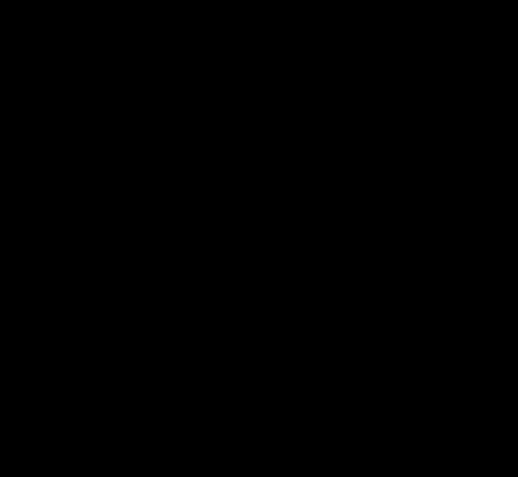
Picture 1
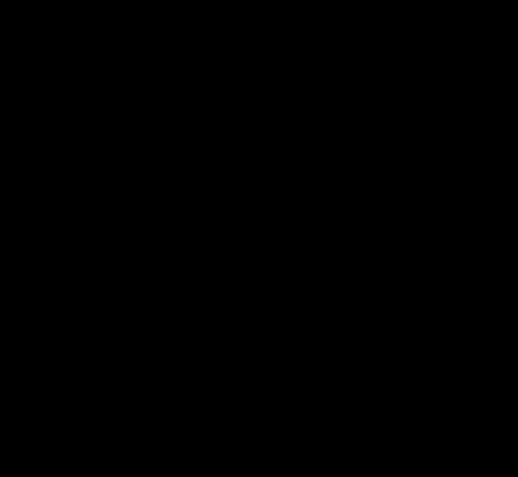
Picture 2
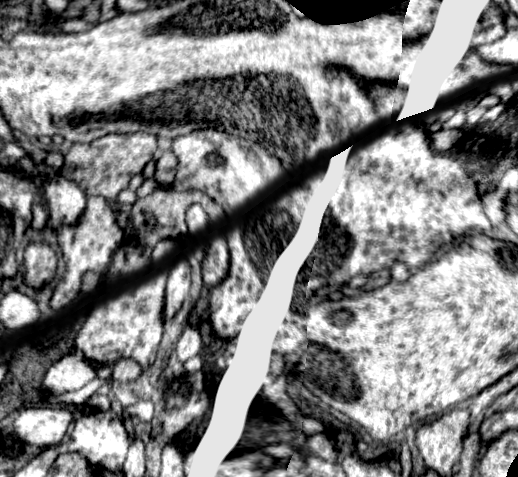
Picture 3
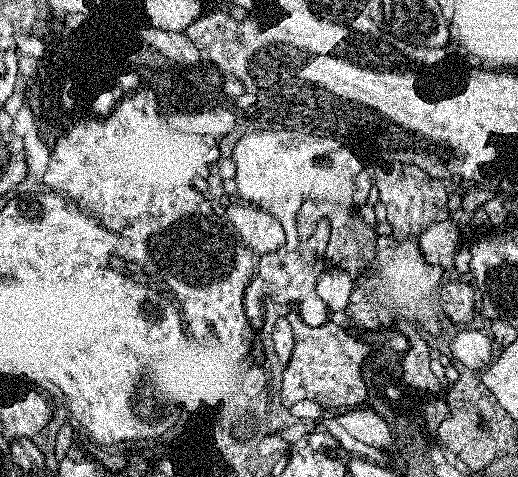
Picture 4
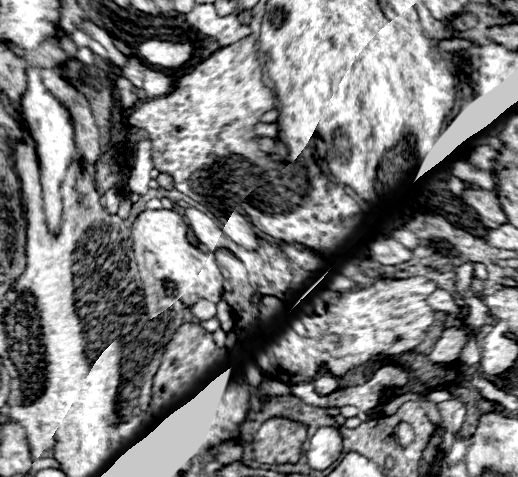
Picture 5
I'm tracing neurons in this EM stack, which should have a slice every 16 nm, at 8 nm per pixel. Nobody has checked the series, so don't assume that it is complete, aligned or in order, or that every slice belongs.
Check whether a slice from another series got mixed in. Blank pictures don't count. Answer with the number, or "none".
none

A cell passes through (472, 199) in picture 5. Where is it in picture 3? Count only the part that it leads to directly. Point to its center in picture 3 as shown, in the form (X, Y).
(237, 470)

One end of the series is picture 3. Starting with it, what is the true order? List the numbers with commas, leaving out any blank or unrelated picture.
3, 4, 5

